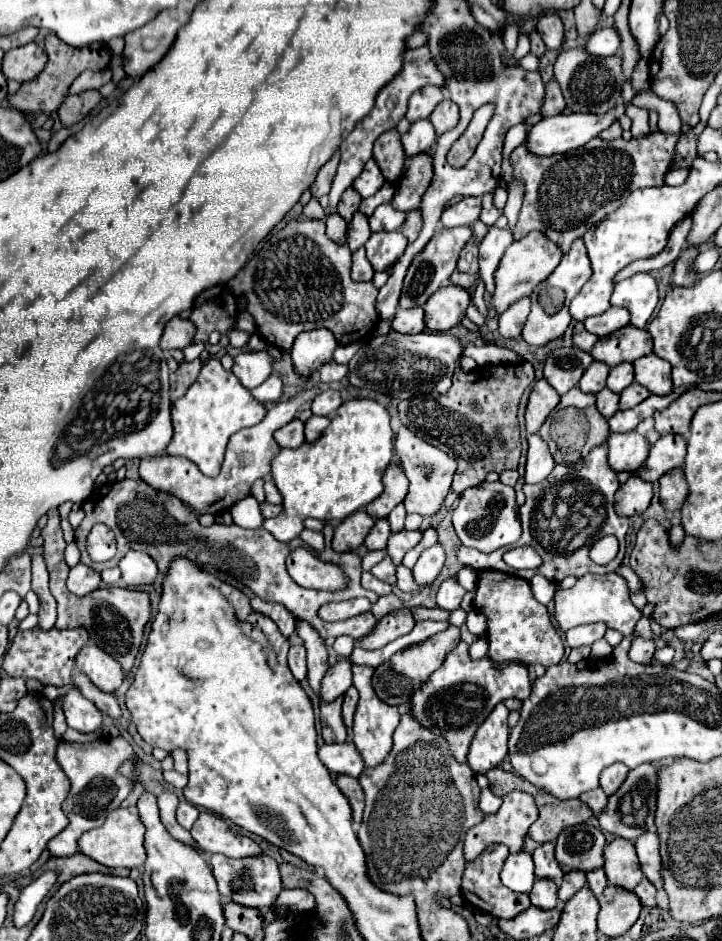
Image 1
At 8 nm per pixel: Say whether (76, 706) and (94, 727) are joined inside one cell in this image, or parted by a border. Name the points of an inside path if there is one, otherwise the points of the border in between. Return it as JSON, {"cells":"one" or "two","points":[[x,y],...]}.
{"cells":"one","points":[[91,711]]}

